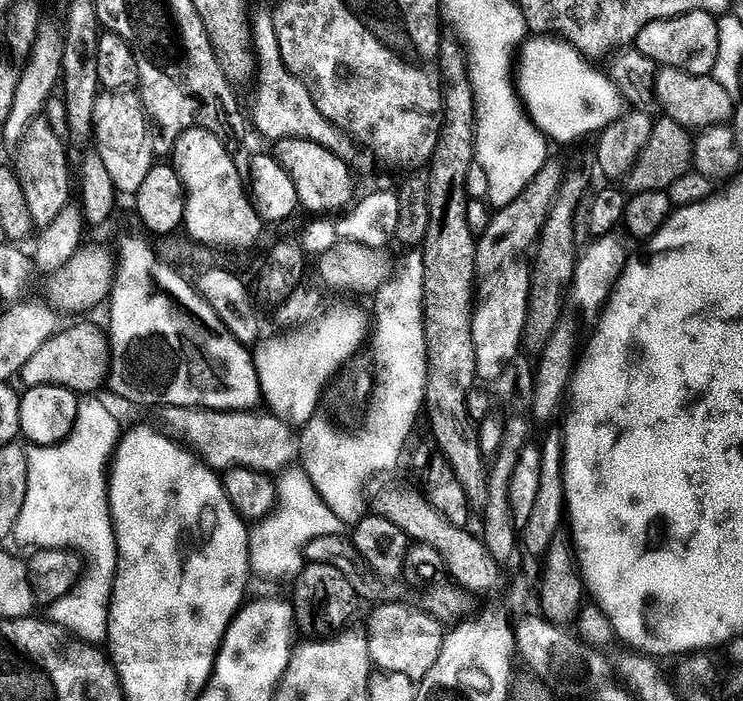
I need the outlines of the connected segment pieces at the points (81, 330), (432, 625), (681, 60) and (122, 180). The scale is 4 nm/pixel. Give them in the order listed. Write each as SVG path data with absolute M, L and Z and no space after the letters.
M76 324L66 330L61 329L45 342L24 365L20 379L28 388L54 385L62 389L70 389L77 394L96 394L101 391L100 387L104 388L109 383L111 366L112 350L109 333L96 324Z
M384 604L366 623L370 661L383 673L400 673L408 675L415 682L424 679L430 666L438 662L442 650L445 629L440 628L441 621L429 611L415 612L402 604Z
M691 12L685 16L675 16L669 20L659 20L653 24L648 24L642 30L642 34L638 34L634 48L646 58L650 58L656 66L683 68L691 76L711 77L716 63L720 60L720 22L717 17L711 16L708 12Z
M132 90L103 93L96 101L93 118L95 153L103 158L106 169L113 176L113 184L117 191L122 194L124 192L135 193L156 160L154 142L150 138L150 120L139 95Z

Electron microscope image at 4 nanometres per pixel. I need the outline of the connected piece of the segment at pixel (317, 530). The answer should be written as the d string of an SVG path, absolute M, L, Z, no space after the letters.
M300 466L287 467L276 480L276 506L249 531L249 569L253 575L278 580L299 577L305 569L304 550L315 538L341 535L344 523L324 502Z

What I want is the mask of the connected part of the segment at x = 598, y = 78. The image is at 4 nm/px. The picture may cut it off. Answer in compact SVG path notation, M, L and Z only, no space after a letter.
M540 36L532 39L521 47L516 85L525 111L535 122L536 128L553 143L570 144L592 133L599 134L627 115L628 103L615 82L607 73L594 69L597 67L588 63L575 47L558 38Z

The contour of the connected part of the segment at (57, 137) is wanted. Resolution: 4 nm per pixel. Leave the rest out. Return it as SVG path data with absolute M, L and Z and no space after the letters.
M37 118L29 124L15 151L14 171L24 188L30 218L37 229L46 229L73 199L72 172L68 169L70 156L65 141L51 123L48 125L44 118Z

